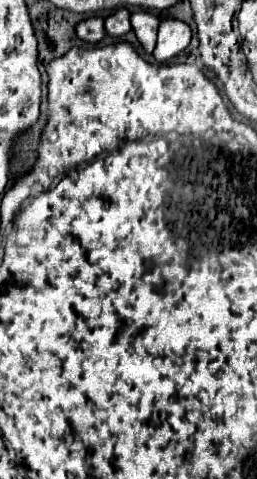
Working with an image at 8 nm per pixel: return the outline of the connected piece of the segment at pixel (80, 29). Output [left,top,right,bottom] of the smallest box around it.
[76,16,106,44]

